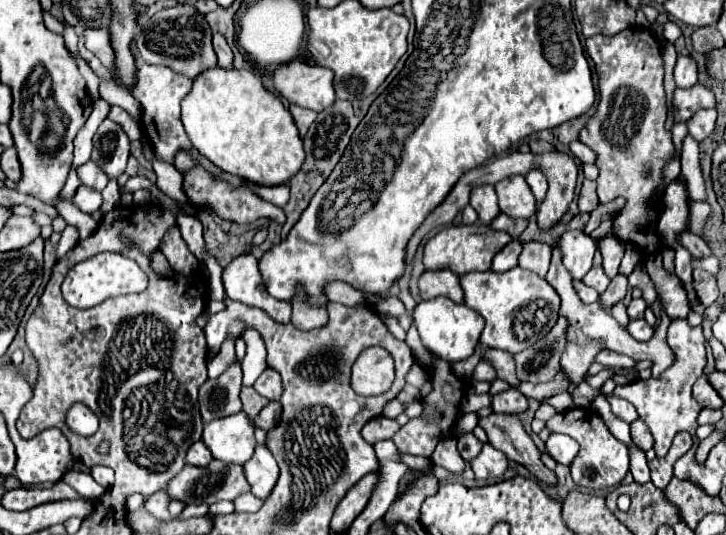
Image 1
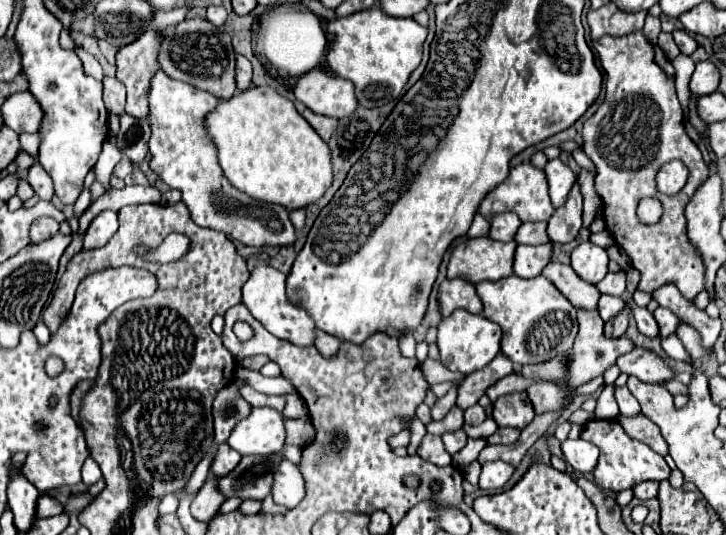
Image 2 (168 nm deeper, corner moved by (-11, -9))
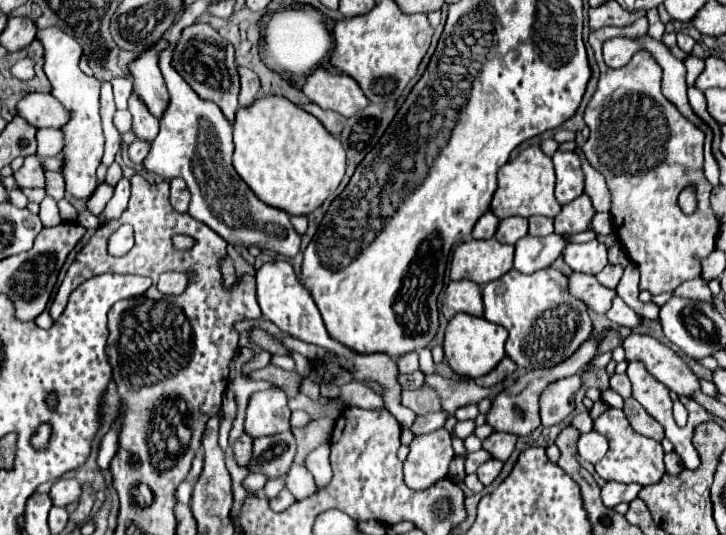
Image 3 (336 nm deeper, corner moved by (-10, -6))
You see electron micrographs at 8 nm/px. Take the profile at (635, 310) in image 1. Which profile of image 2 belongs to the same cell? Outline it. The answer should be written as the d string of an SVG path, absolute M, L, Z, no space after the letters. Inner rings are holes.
M659 307L655 313L655 319L659 323L659 333L661 337L669 337L669 335L675 335L677 333L677 327L683 323L683 319L679 315L675 315L673 311L667 311L665 307Z

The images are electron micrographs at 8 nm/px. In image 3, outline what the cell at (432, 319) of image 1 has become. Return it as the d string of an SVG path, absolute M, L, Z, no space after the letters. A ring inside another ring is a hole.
M460 312L446 326L444 358L446 358L446 362L452 366L452 370L456 374L476 378L476 376L482 376L482 374L490 372L502 360L502 356L506 354L504 352L506 338L508 338L508 332L502 326L492 324L492 322L488 322L482 316L476 318L476 316L470 316L470 314L462 314Z

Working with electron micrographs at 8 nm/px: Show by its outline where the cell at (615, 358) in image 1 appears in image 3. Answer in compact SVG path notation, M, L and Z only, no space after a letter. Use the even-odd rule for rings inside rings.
M630 334L624 340L626 360L628 362L642 362L644 368L662 384L666 384L672 392L690 396L694 390L698 390L698 378L692 374L692 370L662 342L642 336L642 334Z

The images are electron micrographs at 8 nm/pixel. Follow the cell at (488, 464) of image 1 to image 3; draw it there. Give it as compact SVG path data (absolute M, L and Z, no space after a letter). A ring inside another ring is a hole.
M492 458L492 460L484 462L484 464L476 470L476 474L478 474L478 478L480 478L480 482L482 482L484 486L490 486L490 484L494 482L494 478L500 474L500 470L502 470L502 462Z

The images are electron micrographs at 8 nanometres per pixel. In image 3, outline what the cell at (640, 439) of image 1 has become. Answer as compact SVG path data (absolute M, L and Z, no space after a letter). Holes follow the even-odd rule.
M634 398L624 400L624 408L622 408L622 410L624 410L630 426L632 426L638 434L662 442L662 438L664 438L664 428L662 428L650 414L646 414L644 408L642 408Z

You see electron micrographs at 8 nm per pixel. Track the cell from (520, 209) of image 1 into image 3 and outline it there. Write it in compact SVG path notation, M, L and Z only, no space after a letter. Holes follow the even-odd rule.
M530 146L518 154L516 160L506 162L498 170L498 190L492 196L490 212L500 220L506 216L548 216L554 218L560 212L560 204L554 198L554 166L548 156L542 154L540 146Z

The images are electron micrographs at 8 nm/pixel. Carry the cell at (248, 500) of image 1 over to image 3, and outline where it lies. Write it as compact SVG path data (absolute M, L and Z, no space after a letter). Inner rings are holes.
M286 488L274 498L274 500L270 500L270 508L276 512L282 512L282 510L286 510L290 504L294 504L296 502L296 498L290 494L290 492L286 492Z

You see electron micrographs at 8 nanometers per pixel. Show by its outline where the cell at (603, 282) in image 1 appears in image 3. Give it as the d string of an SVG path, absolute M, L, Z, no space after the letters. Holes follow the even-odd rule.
M608 264L602 272L596 274L596 278L598 278L598 282L602 282L606 288L616 290L616 286L618 286L618 282L620 282L620 278L622 278L622 272L624 272L622 266L612 266L612 264Z

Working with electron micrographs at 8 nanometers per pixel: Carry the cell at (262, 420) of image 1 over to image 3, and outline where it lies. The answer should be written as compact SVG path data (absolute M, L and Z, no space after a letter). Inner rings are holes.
M320 418L320 420L312 420L310 424L302 426L302 428L292 428L292 434L296 438L296 456L294 462L304 464L304 458L318 448L322 442L326 442L330 438L334 420L332 418Z

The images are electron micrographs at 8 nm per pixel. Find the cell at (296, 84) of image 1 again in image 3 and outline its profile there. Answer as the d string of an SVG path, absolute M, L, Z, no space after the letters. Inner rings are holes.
M316 68L308 76L302 92L320 108L338 112L346 118L368 106L366 96L350 76L330 74L324 68Z

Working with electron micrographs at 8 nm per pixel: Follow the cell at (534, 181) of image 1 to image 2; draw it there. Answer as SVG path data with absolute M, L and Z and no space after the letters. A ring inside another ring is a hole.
M561 159L549 161L545 165L545 173L547 173L547 179L549 179L551 201L553 201L555 207L561 207L567 201L567 195L577 181L577 175Z

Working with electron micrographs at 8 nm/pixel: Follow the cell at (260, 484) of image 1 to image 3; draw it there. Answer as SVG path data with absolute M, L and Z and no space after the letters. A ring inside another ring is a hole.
M292 464L290 472L286 476L286 490L290 490L296 500L310 496L316 490L316 484L314 484L308 468L304 468L300 464Z

